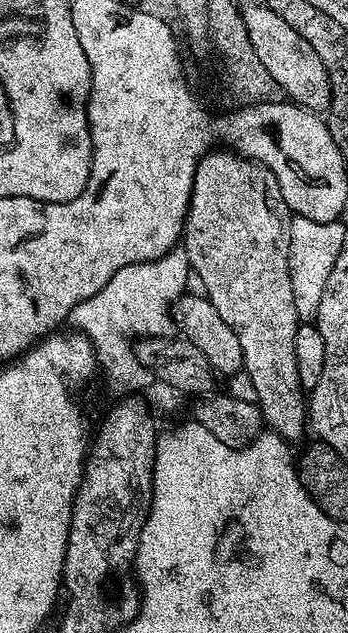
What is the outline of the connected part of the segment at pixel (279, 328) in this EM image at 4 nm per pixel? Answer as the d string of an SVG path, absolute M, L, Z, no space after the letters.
M210 150L206 152L201 157L200 162L197 163L191 202L189 203L187 218L185 219L183 245L192 271L197 272L203 278L204 296L211 302L211 306L215 306L215 310L219 310L219 315L222 316L223 322L227 322L227 326L231 326L231 330L235 330L235 334L239 338L239 346L243 346L243 362L245 363L243 372L244 375L249 375L249 384L253 387L254 392L252 395L255 397L257 407L261 410L262 421L272 431L278 432L282 440L294 442L293 440L299 439L304 434L305 428L307 432L307 396L301 386L301 375L297 365L297 329L299 321L295 310L295 293L291 290L291 269L289 268L291 222L294 215L290 212L287 202L283 202L283 190L279 190L277 175L271 170L267 170L267 166L260 164L256 158L249 157L248 160L247 157L236 156L233 152L217 151Z

